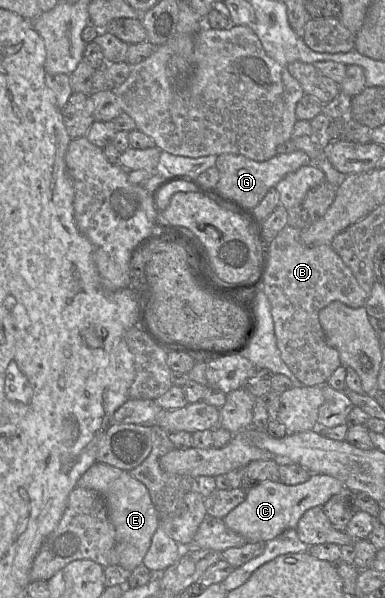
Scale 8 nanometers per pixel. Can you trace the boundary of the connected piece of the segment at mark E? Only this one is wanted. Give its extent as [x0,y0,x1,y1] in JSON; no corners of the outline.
[76,462,159,572]

